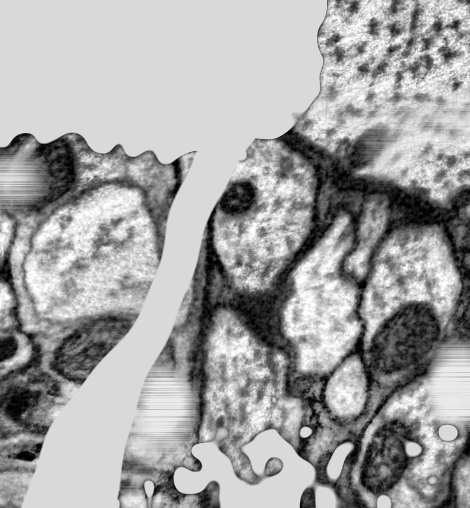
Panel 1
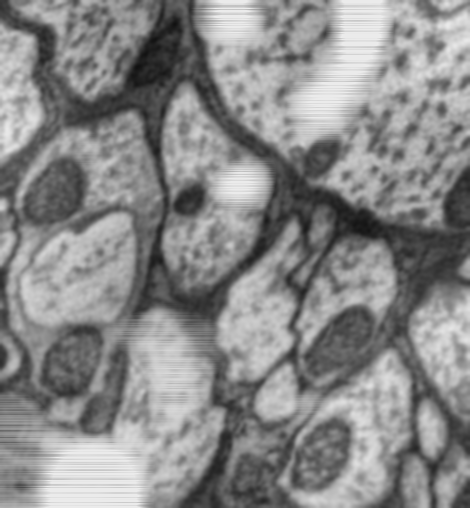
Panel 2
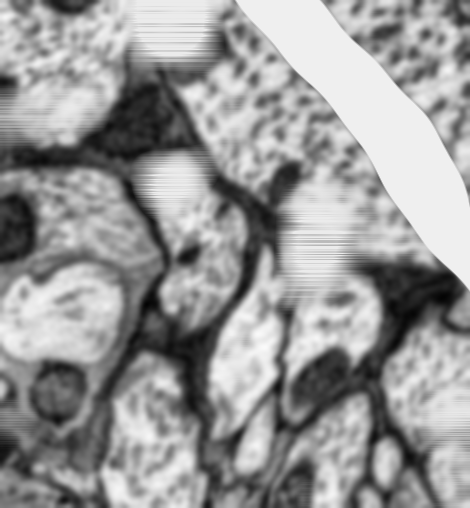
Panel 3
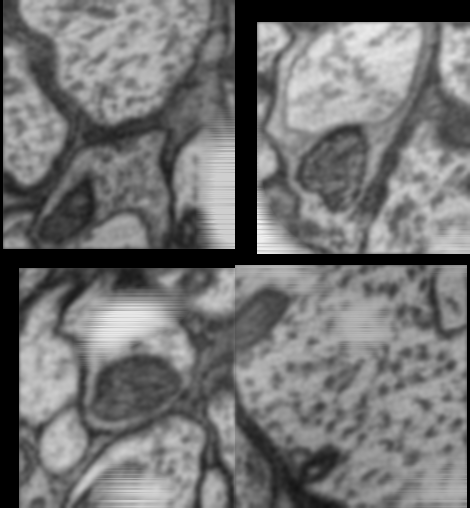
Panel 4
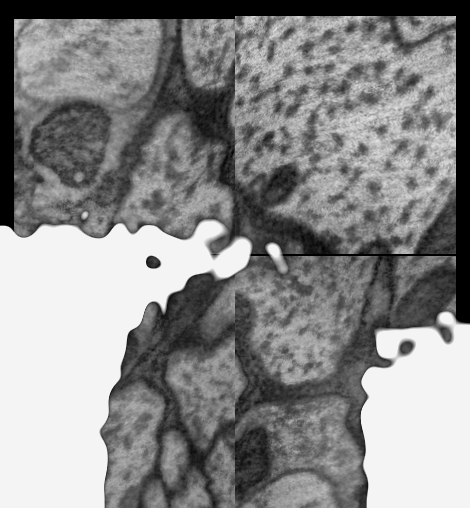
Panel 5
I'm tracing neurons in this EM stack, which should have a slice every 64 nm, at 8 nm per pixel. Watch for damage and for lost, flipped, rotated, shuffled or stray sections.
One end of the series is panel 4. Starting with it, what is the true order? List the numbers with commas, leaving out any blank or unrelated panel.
4, 5, 1, 2, 3

